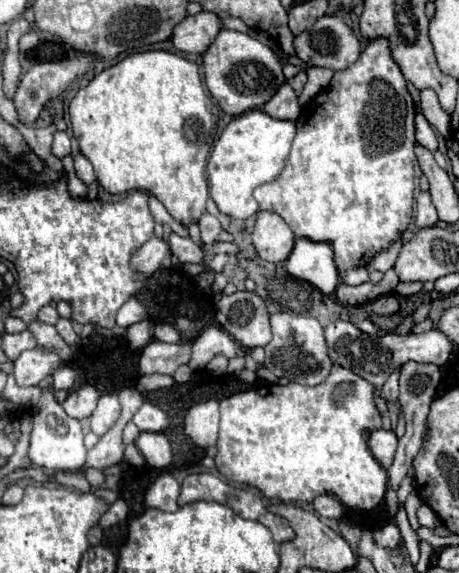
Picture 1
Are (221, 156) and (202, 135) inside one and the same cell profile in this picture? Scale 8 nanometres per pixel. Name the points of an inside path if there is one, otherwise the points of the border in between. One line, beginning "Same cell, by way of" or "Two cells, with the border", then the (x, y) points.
Two cells, with the border (210, 199), (210, 186), (208, 185), (205, 170), (207, 167), (207, 162), (210, 153), (212, 152), (214, 141), (216, 141), (217, 139), (217, 135)

